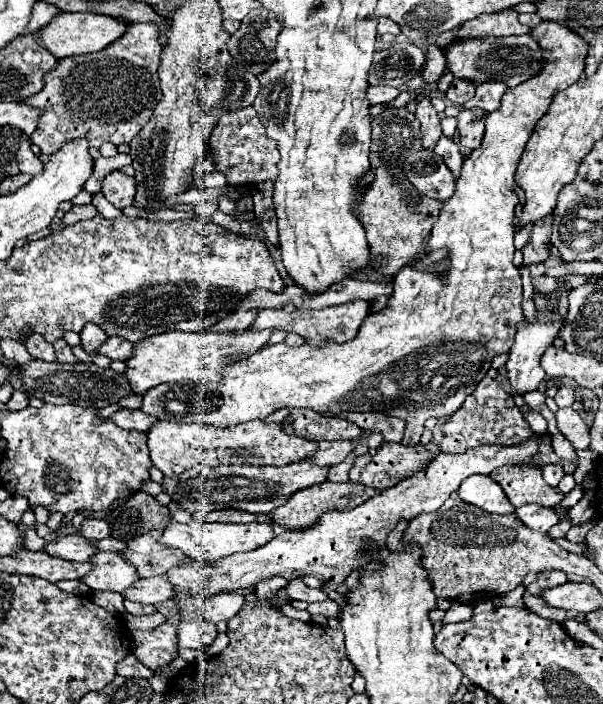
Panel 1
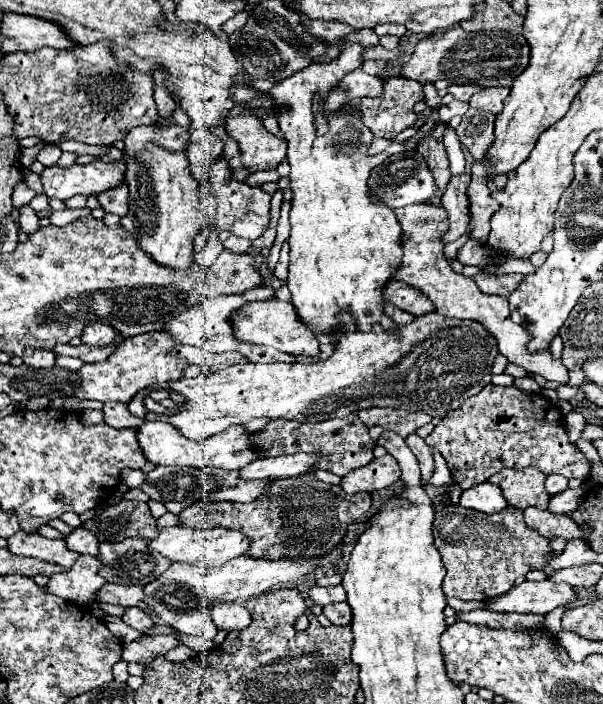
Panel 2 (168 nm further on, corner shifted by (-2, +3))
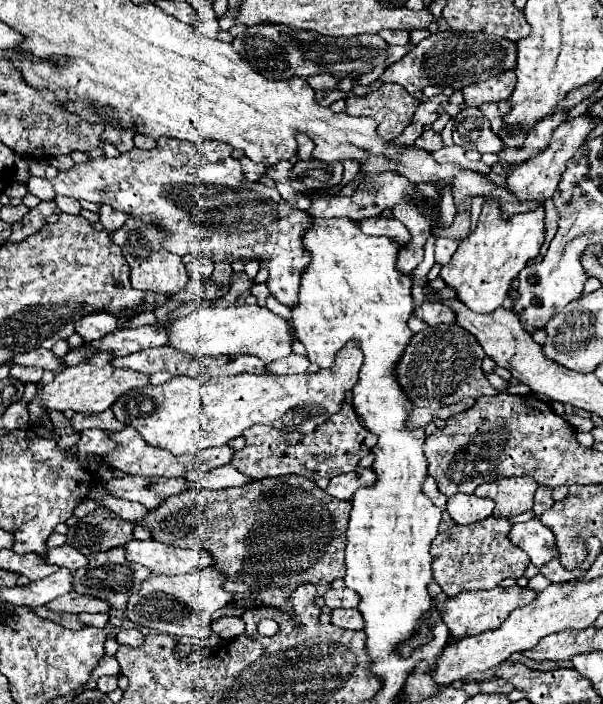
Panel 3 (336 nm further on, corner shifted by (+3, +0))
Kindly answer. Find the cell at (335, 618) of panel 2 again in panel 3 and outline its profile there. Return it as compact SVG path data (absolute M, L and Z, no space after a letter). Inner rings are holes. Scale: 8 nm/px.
M334 609L332 623L342 629L362 629L362 615L358 609Z

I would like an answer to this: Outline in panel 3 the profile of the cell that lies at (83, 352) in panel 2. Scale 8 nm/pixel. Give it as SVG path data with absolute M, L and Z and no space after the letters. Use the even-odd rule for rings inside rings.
M32 349L32 351L26 351L18 357L12 357L10 361L6 361L6 365L38 365L42 369L56 369L58 365L62 365L64 361L58 359L52 351L48 349Z

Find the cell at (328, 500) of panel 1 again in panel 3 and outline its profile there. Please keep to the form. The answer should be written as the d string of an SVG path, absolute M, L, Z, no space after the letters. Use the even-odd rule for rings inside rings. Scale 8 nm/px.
M300 475L268 477L262 481L250 481L242 487L230 487L220 491L210 489L186 489L174 497L168 497L160 509L148 511L142 521L136 521L152 533L152 539L184 547L184 549L208 549L214 559L214 567L226 573L224 589L234 593L232 609L256 609L256 607L276 607L290 611L290 595L298 585L322 583L328 585L346 575L344 567L344 545L346 545L346 525L350 519L350 503L338 501L326 495L324 489L314 485L314 481Z

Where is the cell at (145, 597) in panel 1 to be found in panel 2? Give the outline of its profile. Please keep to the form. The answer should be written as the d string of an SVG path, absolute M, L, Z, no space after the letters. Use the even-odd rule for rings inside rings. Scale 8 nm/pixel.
M105 584L95 600L109 602L109 604L121 604L121 606L137 606L143 602L143 586L123 586L123 584Z

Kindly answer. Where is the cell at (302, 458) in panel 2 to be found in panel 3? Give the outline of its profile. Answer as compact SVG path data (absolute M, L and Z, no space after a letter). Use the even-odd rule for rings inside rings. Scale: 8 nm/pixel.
M232 465L214 469L214 471L206 471L206 473L192 469L192 473L188 473L184 479L190 481L192 487L202 487L202 489L226 489L226 487L250 483L250 479L240 475Z

